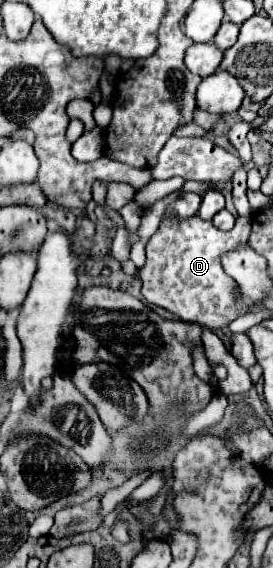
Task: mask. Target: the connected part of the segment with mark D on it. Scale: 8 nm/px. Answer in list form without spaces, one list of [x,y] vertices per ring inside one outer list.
[[[198,215],[190,219],[180,219],[178,217],[164,217],[160,223],[160,229],[150,237],[146,243],[146,265],[142,267],[142,295],[146,303],[158,305],[174,313],[176,317],[182,317],[182,321],[188,323],[198,323],[206,329],[222,329],[224,325],[232,323],[240,311],[236,305],[236,281],[228,277],[220,265],[220,255],[228,249],[234,249],[238,243],[246,243],[250,235],[250,219],[238,217],[238,223],[234,225],[232,231],[224,233],[212,225],[212,221],[204,221]]]

